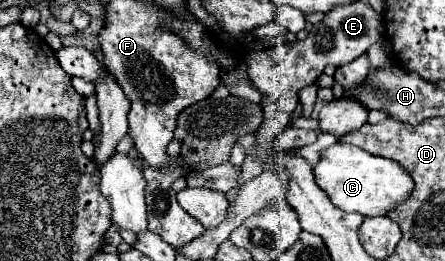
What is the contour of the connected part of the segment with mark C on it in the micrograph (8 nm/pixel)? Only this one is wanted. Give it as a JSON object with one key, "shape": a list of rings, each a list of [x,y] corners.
{"shape":[[[341,142],[321,152],[321,162],[313,168],[313,172],[315,182],[327,192],[337,208],[345,212],[359,212],[363,216],[387,216],[387,212],[411,198],[415,188],[411,174],[399,162],[367,154],[357,146]]]}

